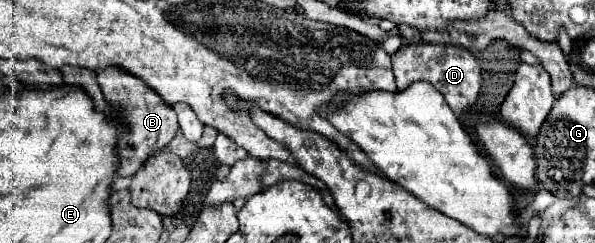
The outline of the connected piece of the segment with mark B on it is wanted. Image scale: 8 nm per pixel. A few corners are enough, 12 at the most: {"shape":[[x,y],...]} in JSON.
{"shape":[[119,66],[99,70],[105,100],[131,128],[119,178],[173,140],[173,106]]}

